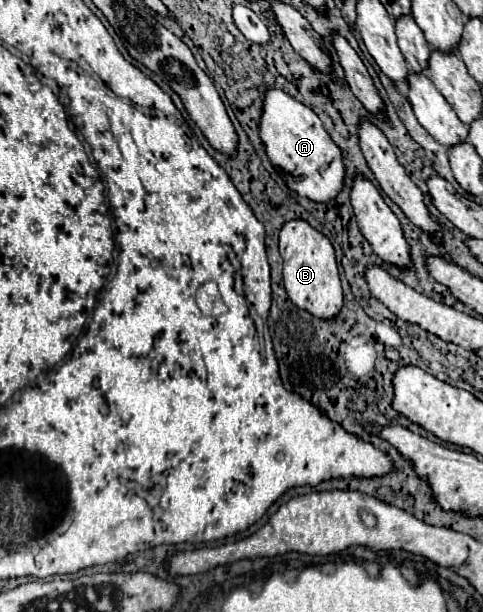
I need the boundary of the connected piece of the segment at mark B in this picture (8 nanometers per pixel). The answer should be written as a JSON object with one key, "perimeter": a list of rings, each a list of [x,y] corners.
{"perimeter":[[[292,219],[282,225],[278,247],[284,259],[284,287],[288,291],[290,301],[294,305],[300,305],[300,309],[308,309],[308,313],[312,313],[314,317],[320,319],[336,317],[342,309],[344,295],[340,287],[336,251],[330,239],[324,233],[316,231],[304,219]]]}

